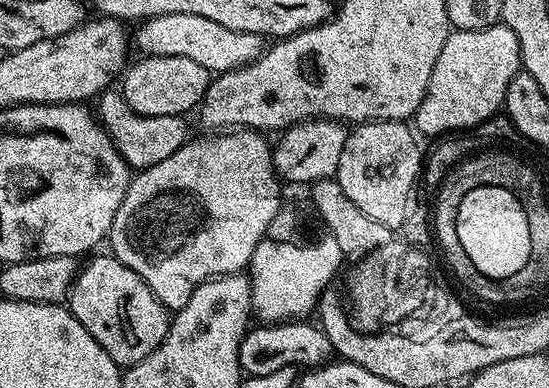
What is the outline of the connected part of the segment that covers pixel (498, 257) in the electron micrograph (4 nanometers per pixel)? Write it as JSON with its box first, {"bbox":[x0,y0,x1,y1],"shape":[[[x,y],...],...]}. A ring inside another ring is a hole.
{"bbox":[456,187,533,279],"shape":[[[503,187],[472,189],[472,193],[460,201],[460,209],[456,213],[456,233],[472,264],[492,279],[512,277],[517,270],[524,268],[533,249],[525,211],[513,192]]]}

